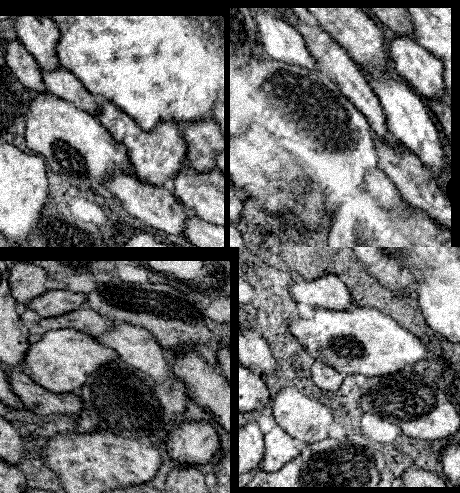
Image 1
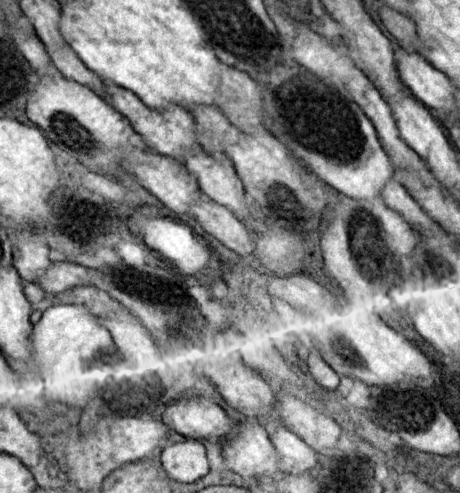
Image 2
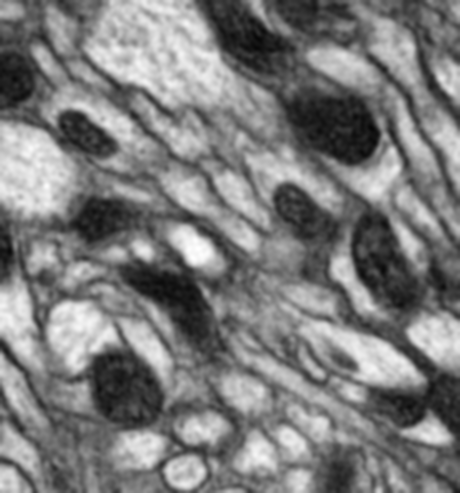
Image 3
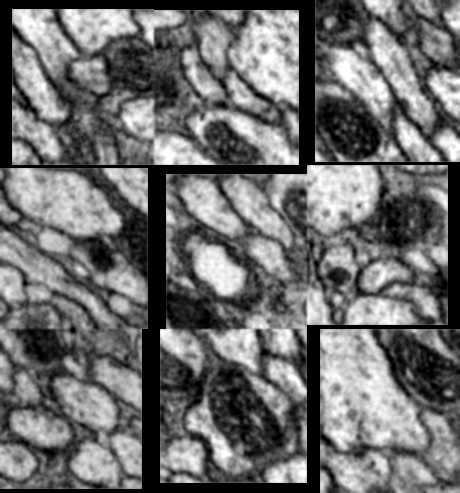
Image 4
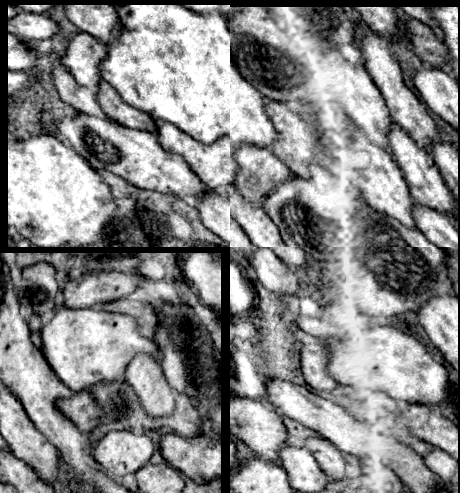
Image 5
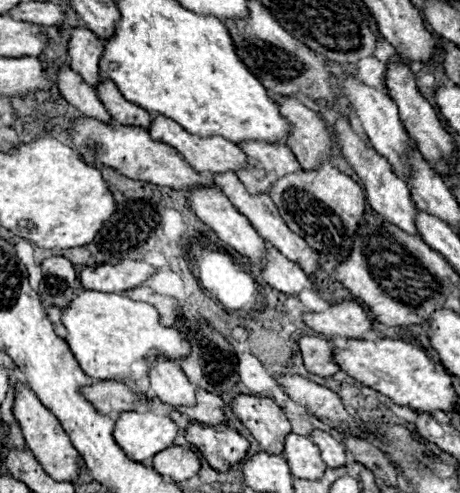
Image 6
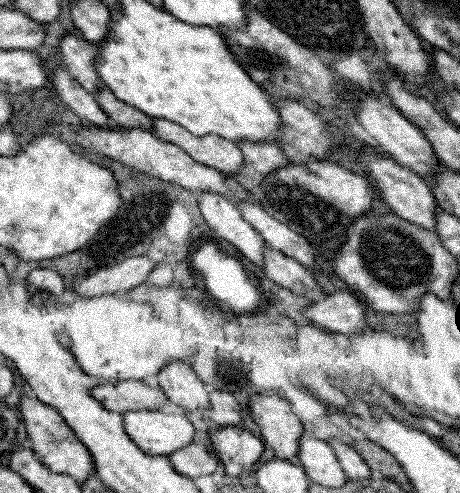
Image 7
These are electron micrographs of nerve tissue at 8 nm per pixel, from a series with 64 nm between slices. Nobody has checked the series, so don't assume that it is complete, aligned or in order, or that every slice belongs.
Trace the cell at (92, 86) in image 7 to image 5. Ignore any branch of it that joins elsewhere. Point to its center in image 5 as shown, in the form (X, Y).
(85, 52)

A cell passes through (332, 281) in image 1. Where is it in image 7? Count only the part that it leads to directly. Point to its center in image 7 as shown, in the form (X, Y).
(340, 311)

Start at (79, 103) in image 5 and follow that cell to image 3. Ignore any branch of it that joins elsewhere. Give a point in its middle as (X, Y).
(52, 68)

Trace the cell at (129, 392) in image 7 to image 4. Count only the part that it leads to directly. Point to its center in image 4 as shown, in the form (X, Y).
(91, 74)

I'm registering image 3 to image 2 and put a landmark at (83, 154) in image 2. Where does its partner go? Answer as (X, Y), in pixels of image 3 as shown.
(94, 153)

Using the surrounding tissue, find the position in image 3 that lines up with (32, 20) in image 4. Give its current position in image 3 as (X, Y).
(20, 339)

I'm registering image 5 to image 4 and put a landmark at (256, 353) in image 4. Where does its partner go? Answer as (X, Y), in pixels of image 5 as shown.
(399, 195)

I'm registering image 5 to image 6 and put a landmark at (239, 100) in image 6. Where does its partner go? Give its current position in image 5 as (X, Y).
(242, 112)

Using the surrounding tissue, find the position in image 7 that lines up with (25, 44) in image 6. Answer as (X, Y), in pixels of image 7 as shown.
(14, 37)

